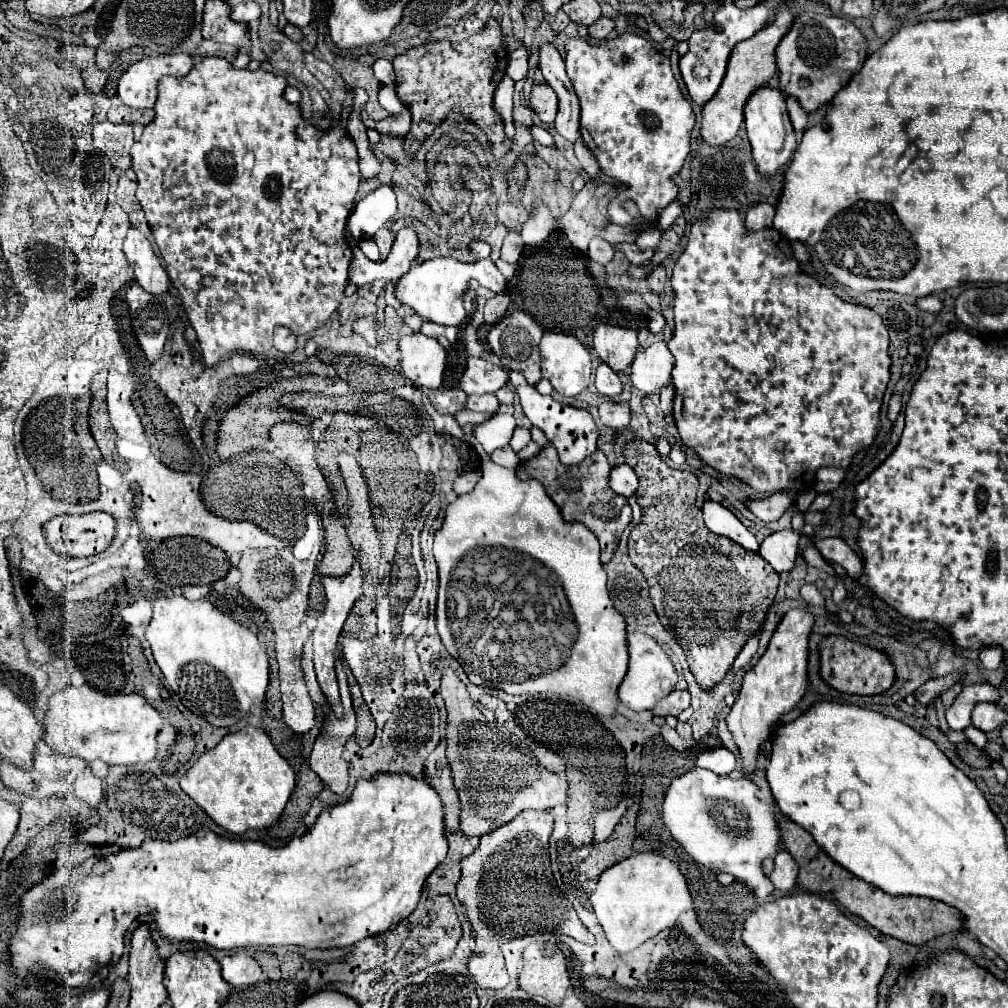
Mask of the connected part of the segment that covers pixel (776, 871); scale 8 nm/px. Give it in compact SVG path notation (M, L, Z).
M777 853L769 881L775 885L775 889L789 891L795 885L795 879L797 879L797 863L793 861L793 857L789 853Z

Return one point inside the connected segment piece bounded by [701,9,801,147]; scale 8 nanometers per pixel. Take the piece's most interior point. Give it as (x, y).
(751, 64)

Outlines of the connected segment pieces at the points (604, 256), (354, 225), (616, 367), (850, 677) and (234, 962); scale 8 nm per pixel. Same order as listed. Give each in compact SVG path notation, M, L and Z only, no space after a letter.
M599 237L589 243L589 257L593 261L597 261L601 265L607 265L613 259L613 255L615 255L615 249L611 247L611 243L607 243L607 241L599 239Z
M383 185L367 193L355 205L349 217L349 229L353 233L355 243L359 243L361 239L369 239L387 221L391 221L395 213L397 213L397 199L395 199L393 187Z
M599 325L593 335L593 349L617 373L625 371L639 349L637 333L615 325Z
M833 635L829 637L829 643L825 641L819 645L819 675L829 687L841 693L855 693L855 695L883 693L893 685L895 679L895 671L887 655L859 641L851 641L847 637L833 637Z
M243 949L223 957L219 963L223 967L223 979L233 987L249 987L263 977L259 963Z

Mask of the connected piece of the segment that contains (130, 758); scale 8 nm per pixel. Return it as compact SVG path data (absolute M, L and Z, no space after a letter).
M83 683L81 687L65 687L49 697L49 707L45 715L45 743L65 755L77 755L85 761L95 761L101 759L107 765L125 765L125 763L149 763L157 755L157 741L155 737L159 735L163 727L163 717L157 709L153 709L145 697L139 693L101 693L93 689L91 685Z

